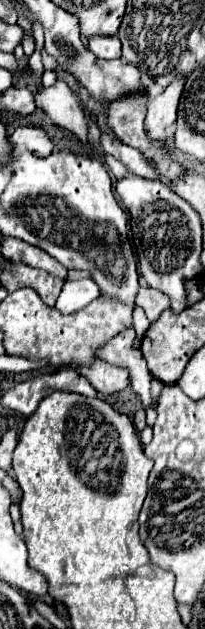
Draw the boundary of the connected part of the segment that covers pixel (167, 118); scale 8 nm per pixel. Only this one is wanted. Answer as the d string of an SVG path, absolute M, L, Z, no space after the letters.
M176 75L176 79L148 103L146 113L146 133L152 139L166 139L166 127L176 121L176 111L180 103L180 95L184 89L184 75Z

